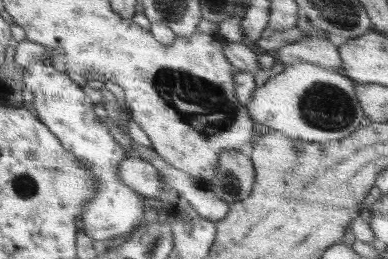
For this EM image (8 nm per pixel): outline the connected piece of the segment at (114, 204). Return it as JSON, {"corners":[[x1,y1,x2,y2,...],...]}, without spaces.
{"corners":[[37,61,25,71,26,89,33,89,36,95,37,114,65,143,69,151,73,151,81,162,86,164,101,179,101,190,85,207,84,231,93,240,113,240,135,230,147,215,146,195,129,186,120,174,122,164,129,160,127,149,115,140,111,126,97,103,89,97,71,74,59,71,54,65]]}

